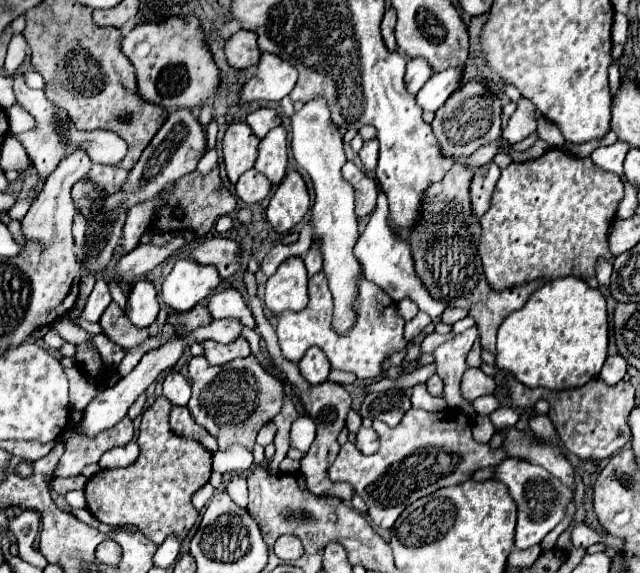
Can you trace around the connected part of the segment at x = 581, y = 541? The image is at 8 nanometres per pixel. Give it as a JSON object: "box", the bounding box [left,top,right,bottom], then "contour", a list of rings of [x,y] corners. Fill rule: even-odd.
{"box":[572,525,620,551],"contour":[[[578,525],[574,531],[572,531],[572,545],[576,547],[576,549],[586,549],[586,547],[590,547],[590,545],[594,545],[594,543],[604,543],[604,545],[610,545],[610,547],[614,547],[616,551],[620,551],[620,539],[616,539],[616,537],[610,537],[610,535],[598,535],[596,531],[592,531],[590,527],[586,527],[586,525]]]}

